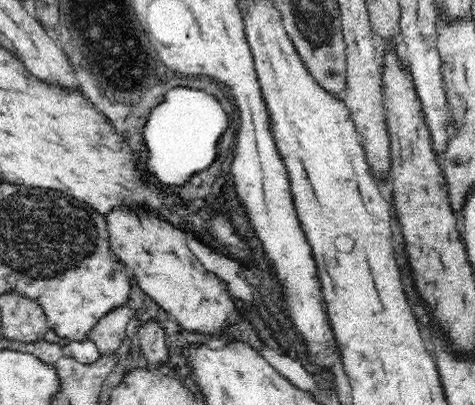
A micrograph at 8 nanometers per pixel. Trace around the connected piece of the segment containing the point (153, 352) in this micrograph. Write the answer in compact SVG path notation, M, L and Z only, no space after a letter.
M148 320L138 326L135 326L141 346L141 352L147 359L149 367L159 367L169 351L165 342L165 331L157 321Z

